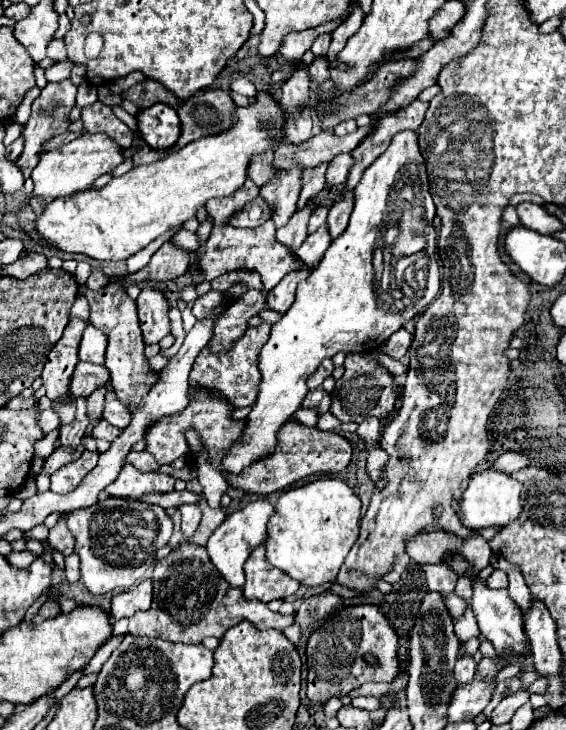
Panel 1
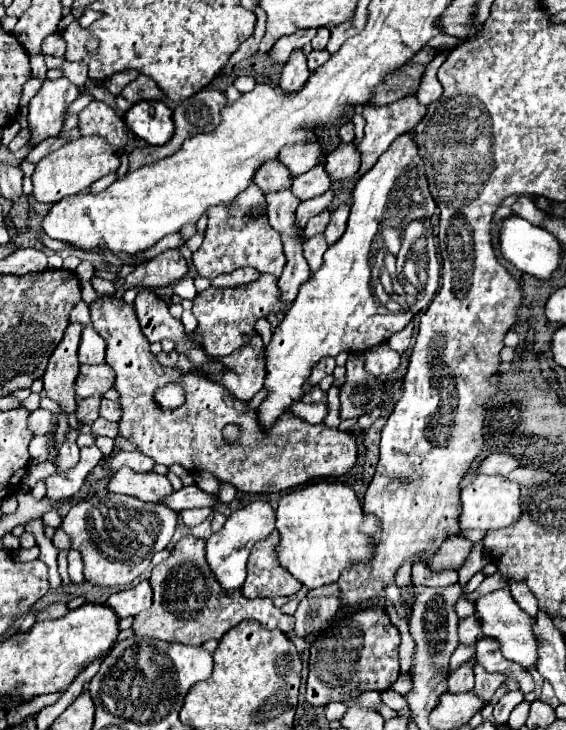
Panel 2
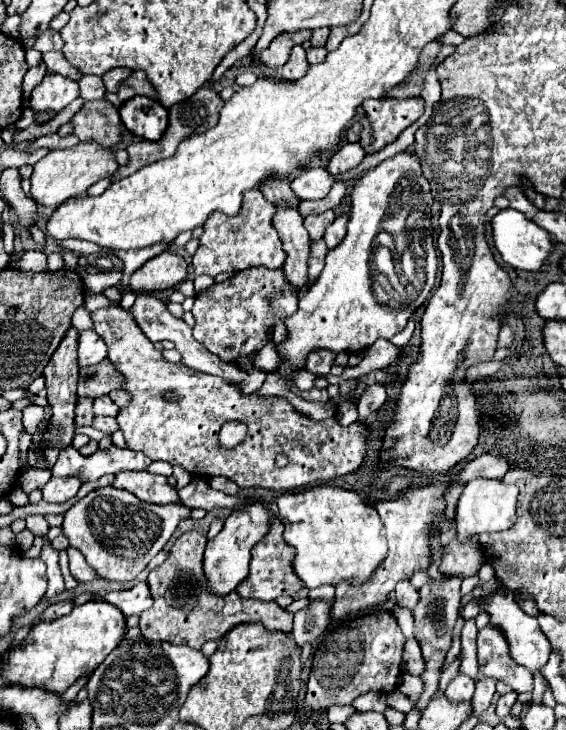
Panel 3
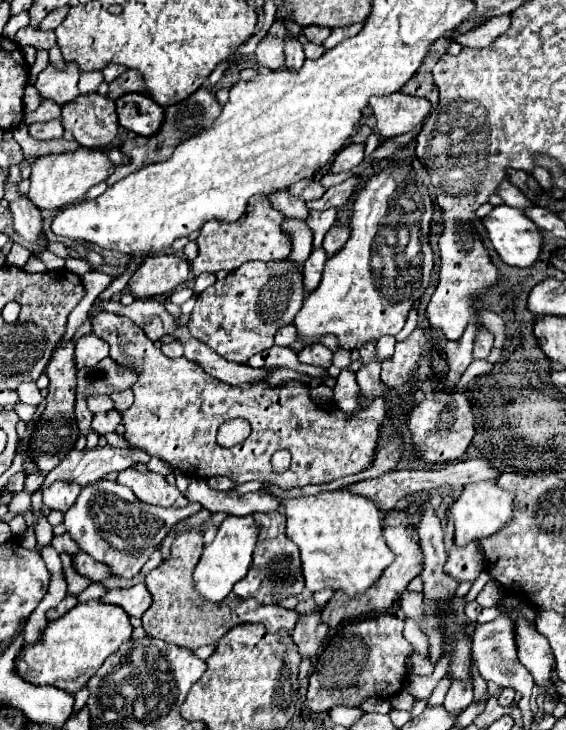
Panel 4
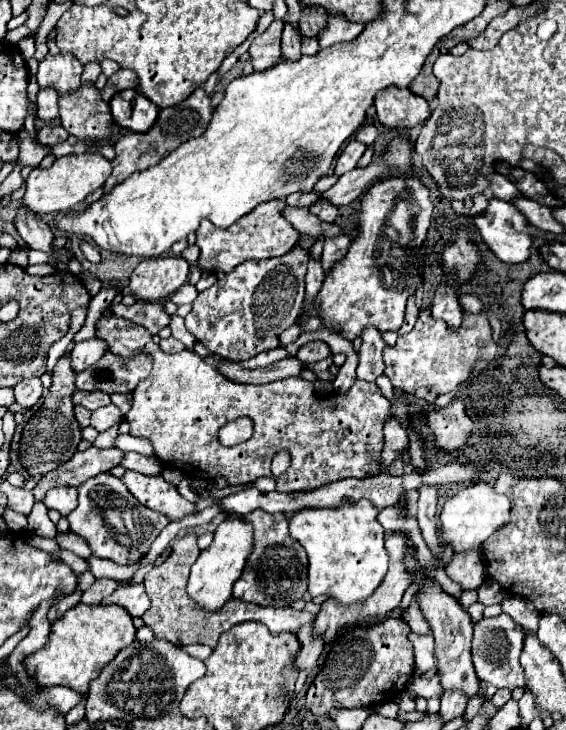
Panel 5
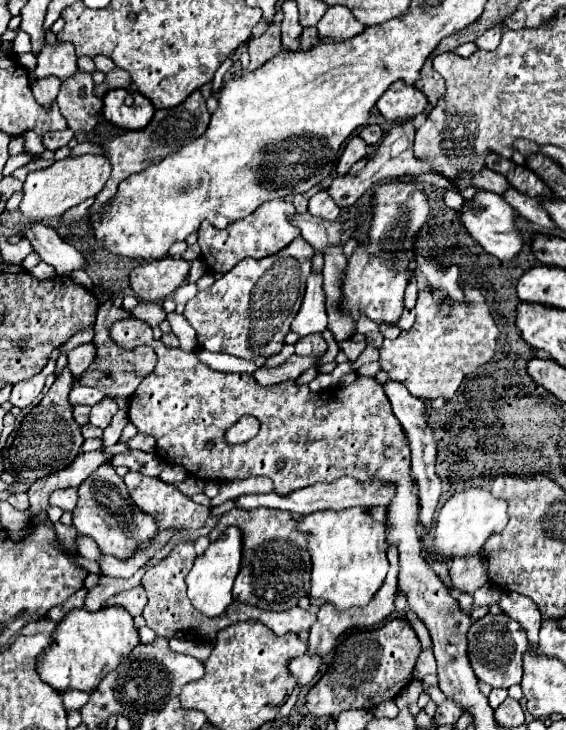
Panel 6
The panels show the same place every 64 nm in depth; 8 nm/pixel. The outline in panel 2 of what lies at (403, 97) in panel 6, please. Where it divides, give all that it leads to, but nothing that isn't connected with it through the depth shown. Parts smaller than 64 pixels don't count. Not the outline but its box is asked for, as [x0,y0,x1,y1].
[356,96,426,176]

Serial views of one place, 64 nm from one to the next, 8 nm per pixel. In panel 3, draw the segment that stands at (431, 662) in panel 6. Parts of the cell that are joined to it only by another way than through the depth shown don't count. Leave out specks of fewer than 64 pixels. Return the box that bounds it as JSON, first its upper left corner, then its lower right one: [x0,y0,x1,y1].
[394,606,414,638]

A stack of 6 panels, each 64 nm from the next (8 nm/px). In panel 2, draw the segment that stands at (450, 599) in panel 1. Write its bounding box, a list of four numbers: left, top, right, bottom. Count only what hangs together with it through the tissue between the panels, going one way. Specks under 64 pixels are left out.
[456,596,476,618]

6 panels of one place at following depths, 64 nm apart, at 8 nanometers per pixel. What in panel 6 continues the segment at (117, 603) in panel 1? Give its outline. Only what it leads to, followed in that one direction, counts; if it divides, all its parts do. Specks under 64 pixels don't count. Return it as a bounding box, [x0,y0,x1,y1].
[106,586,146,616]

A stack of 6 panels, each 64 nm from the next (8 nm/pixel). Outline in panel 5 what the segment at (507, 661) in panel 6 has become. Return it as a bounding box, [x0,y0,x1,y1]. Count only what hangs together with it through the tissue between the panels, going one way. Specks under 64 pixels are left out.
[472,614,526,688]

